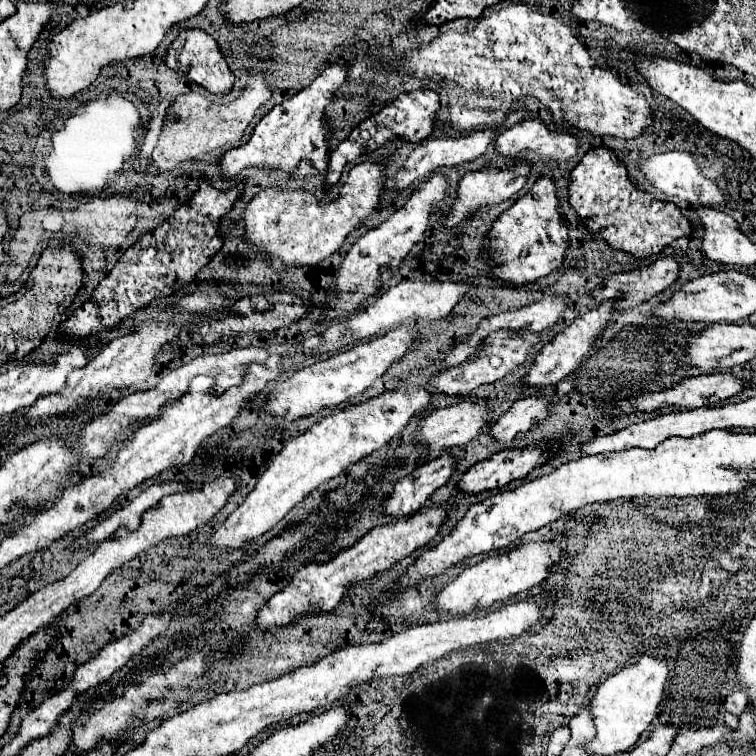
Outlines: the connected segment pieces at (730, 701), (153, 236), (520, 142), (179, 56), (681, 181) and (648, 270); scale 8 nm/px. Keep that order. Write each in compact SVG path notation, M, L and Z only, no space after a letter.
M735 690L735 692L731 692L731 694L725 698L725 708L727 708L731 714L739 716L739 714L747 708L747 702L749 702L747 692L745 692L745 690Z
M199 178L197 192L175 210L159 228L143 234L131 248L127 248L113 270L99 282L91 298L79 306L67 322L61 324L59 332L69 338L87 338L99 330L115 328L137 308L147 306L153 298L169 296L189 284L195 274L209 262L209 258L223 246L219 236L219 218L229 214L233 202L241 198L245 182L239 182L229 194L211 186L209 178Z
M525 118L497 136L497 150L515 158L521 150L535 150L553 160L569 160L577 154L579 138L569 132L551 130L541 118Z
M183 28L165 54L165 62L173 70L181 70L189 80L201 84L213 94L223 94L233 88L233 74L221 54L219 44L199 28Z
M673 150L673 152L651 156L651 158L647 158L643 162L643 174L661 192L677 196L677 198L681 198L681 200L685 200L685 202L689 202L693 206L715 206L715 204L725 202L725 194L719 190L719 186L713 180L703 176L703 170L699 168L697 156L693 152Z
M665 256L665 258L657 258L653 264L649 264L645 268L609 276L593 292L593 296L599 302L603 302L607 298L617 298L619 294L625 294L625 298L617 306L633 308L633 306L665 292L669 286L675 284L677 276L679 276L679 264L673 258Z

